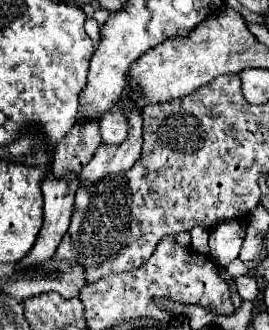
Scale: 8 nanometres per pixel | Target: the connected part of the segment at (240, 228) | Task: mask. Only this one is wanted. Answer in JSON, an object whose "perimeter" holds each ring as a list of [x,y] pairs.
{"perimeter":[[[238,219],[224,221],[210,229],[210,255],[220,265],[226,267],[240,253],[244,241],[244,223]]]}

